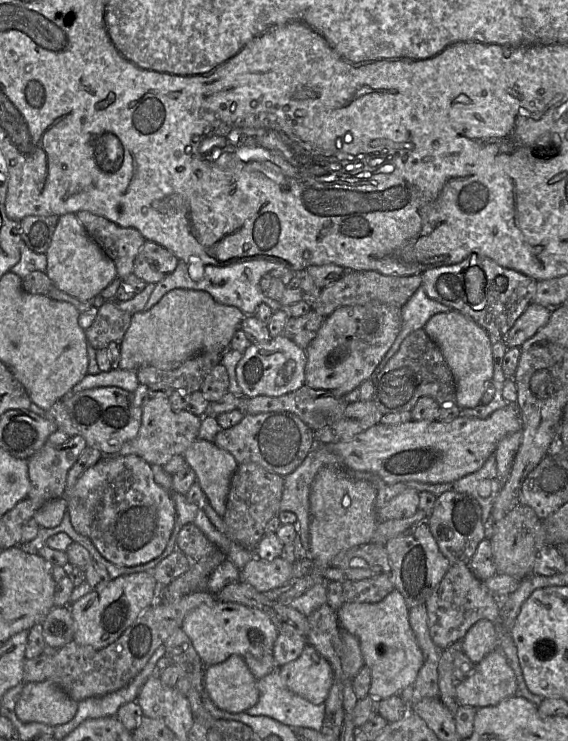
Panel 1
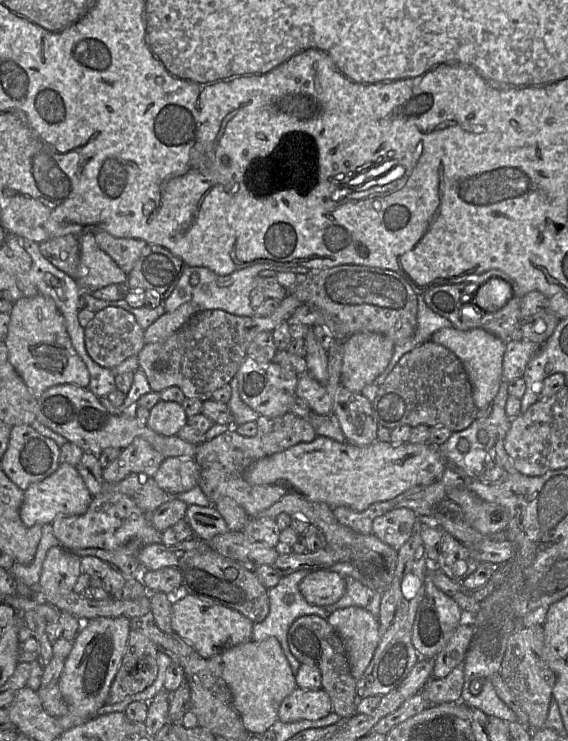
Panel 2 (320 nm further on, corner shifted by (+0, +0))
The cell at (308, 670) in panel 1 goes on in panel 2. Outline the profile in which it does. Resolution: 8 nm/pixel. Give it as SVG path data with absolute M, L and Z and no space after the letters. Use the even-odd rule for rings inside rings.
M297 687L281 703L278 719L284 723L300 720L319 720L333 712L332 702L325 690L306 690Z

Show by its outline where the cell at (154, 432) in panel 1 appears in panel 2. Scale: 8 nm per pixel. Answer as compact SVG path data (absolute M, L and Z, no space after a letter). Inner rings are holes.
M136 437L114 461L103 469L102 475L109 483L119 482L131 473L144 473L148 477L154 477L164 460L165 457L149 442Z

